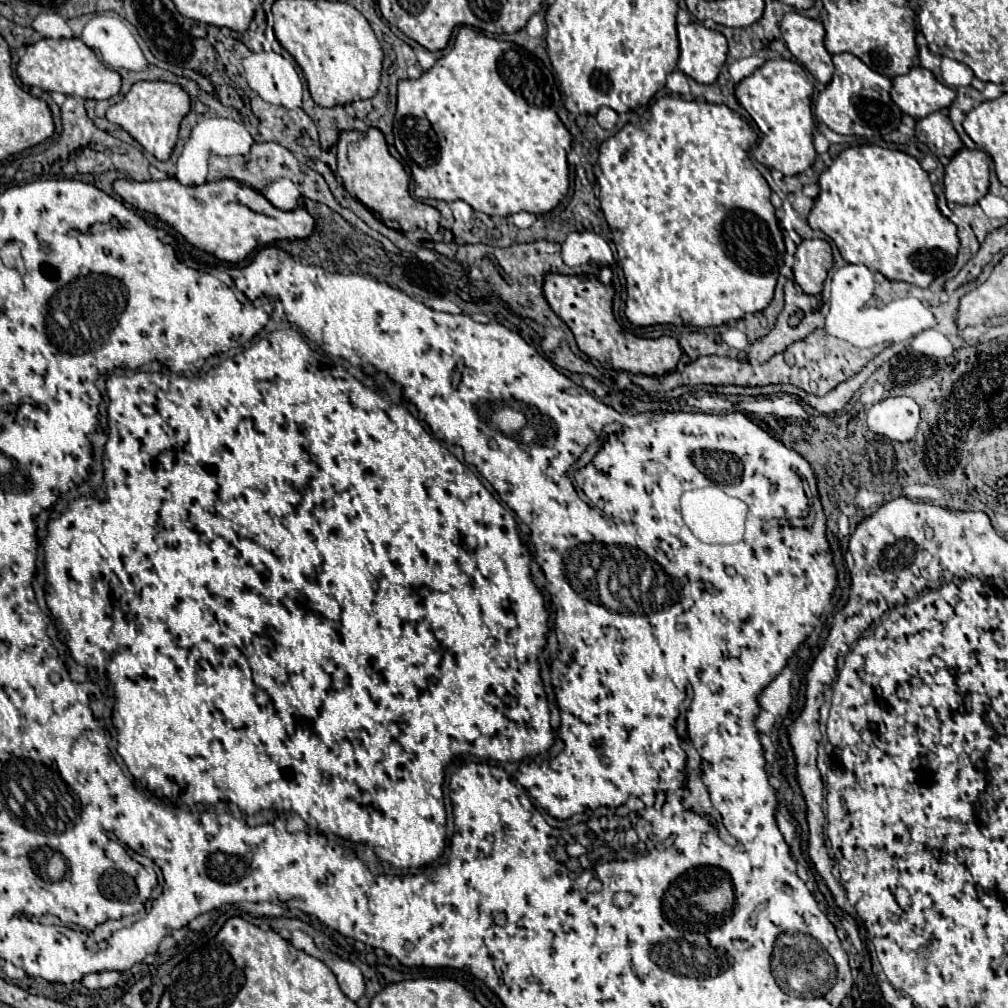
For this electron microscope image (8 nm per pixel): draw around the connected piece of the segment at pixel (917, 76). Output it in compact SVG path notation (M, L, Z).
M918 66L904 76L892 78L890 96L902 112L920 120L932 112L948 108L956 98L956 90L936 80L928 68Z

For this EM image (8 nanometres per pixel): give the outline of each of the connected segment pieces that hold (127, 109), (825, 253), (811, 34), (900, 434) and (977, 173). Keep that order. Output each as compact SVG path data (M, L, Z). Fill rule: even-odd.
M146 80L146 82L136 82L120 102L110 106L106 118L122 126L158 160L168 160L174 144L178 142L180 122L188 112L190 112L190 96L180 84L164 80Z
M802 240L792 266L794 280L808 294L820 294L822 284L832 268L832 248L826 240Z
M788 12L782 18L782 38L792 56L808 68L808 72L828 84L834 72L832 56L824 48L824 26L818 20L806 18L798 12Z
M884 398L868 410L868 426L872 432L890 440L910 440L920 422L918 404L912 398Z
M960 150L946 166L944 190L948 202L976 204L988 192L990 156L982 150Z

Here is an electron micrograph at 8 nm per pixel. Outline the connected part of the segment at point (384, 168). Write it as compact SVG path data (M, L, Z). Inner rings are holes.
M370 126L364 132L360 130L340 132L336 150L338 150L336 154L338 176L342 178L342 184L352 198L358 198L364 206L378 212L382 220L396 220L402 226L402 230L410 230L410 232L426 230L430 234L436 234L440 226L440 212L434 206L410 198L408 176L402 164L390 156L384 142L384 134L378 128Z

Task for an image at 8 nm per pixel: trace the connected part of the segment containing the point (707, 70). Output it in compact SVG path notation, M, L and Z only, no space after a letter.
M690 22L686 26L678 24L678 38L680 38L678 68L686 76L694 78L700 84L712 84L718 78L718 74L720 74L720 70L722 70L722 66L726 62L726 54L728 54L726 38L718 30L710 30L700 22Z

